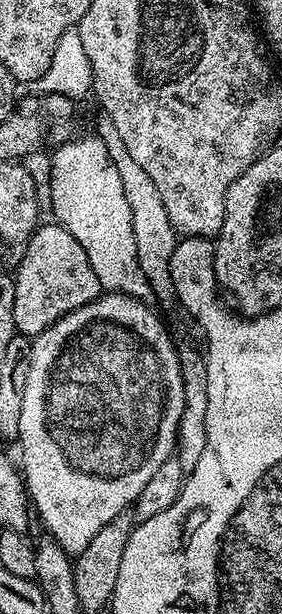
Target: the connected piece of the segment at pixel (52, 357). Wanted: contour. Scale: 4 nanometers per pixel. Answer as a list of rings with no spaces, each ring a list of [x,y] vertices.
[[[102,293],[93,302],[83,304],[67,312],[55,324],[51,324],[32,339],[29,347],[29,367],[23,388],[23,412],[19,416],[17,442],[21,446],[19,466],[23,471],[25,488],[29,491],[29,500],[34,511],[41,513],[41,522],[46,526],[48,537],[53,538],[71,556],[83,552],[95,532],[103,524],[111,524],[115,516],[126,513],[143,492],[147,482],[162,467],[163,462],[174,457],[178,447],[177,430],[185,410],[184,380],[181,375],[180,358],[177,344],[170,327],[161,323],[161,318],[142,299],[132,298],[126,294]]]

